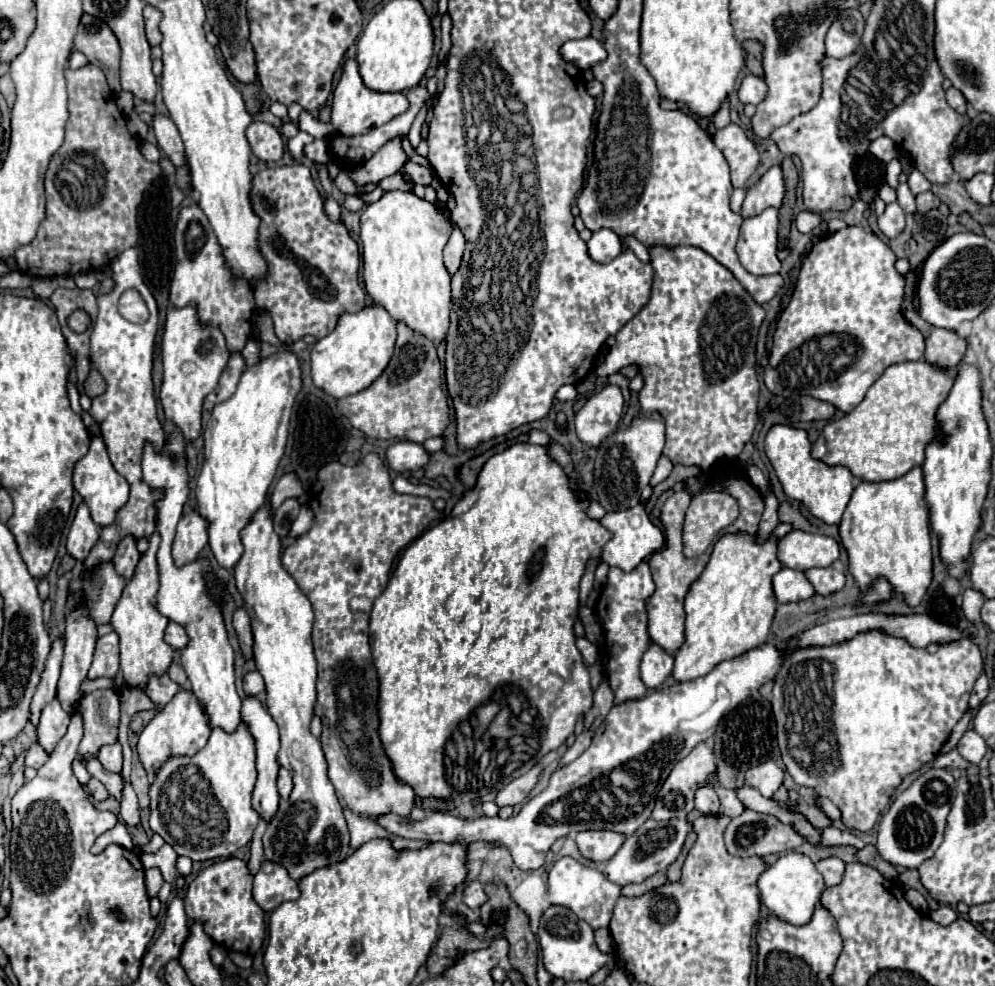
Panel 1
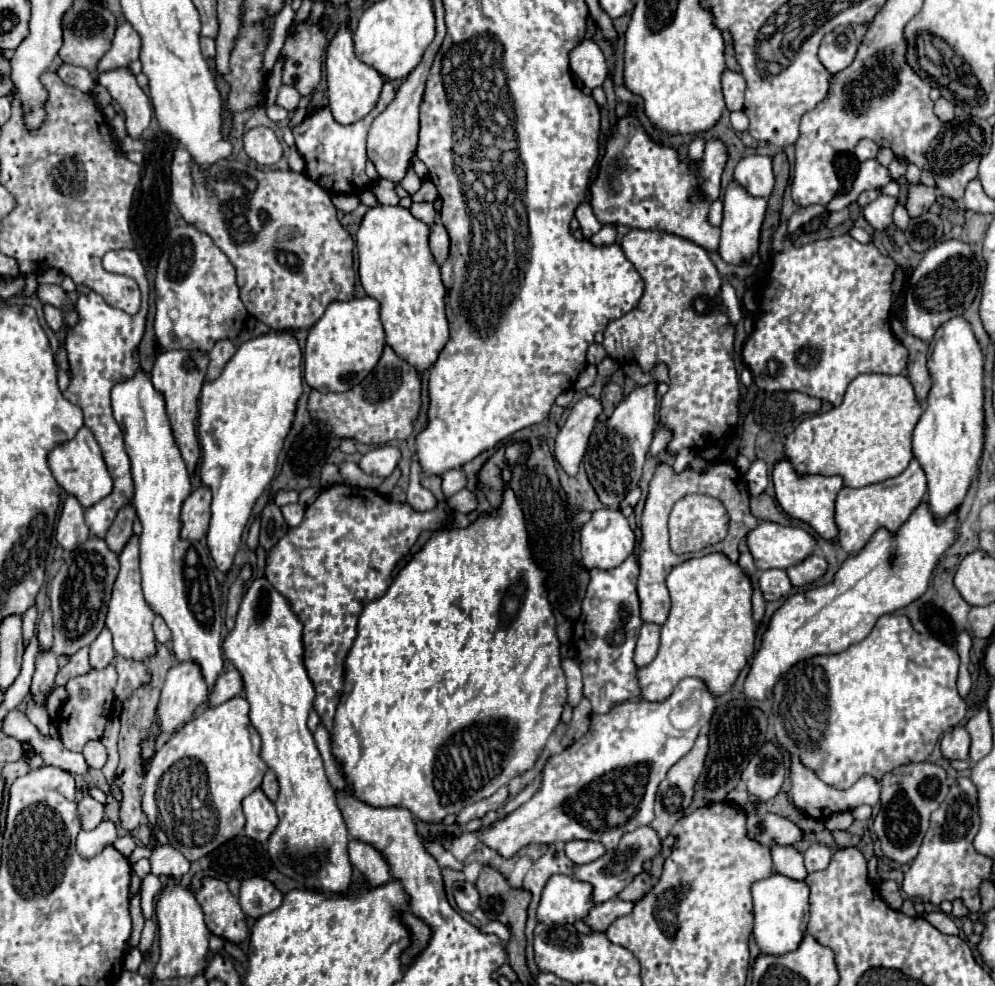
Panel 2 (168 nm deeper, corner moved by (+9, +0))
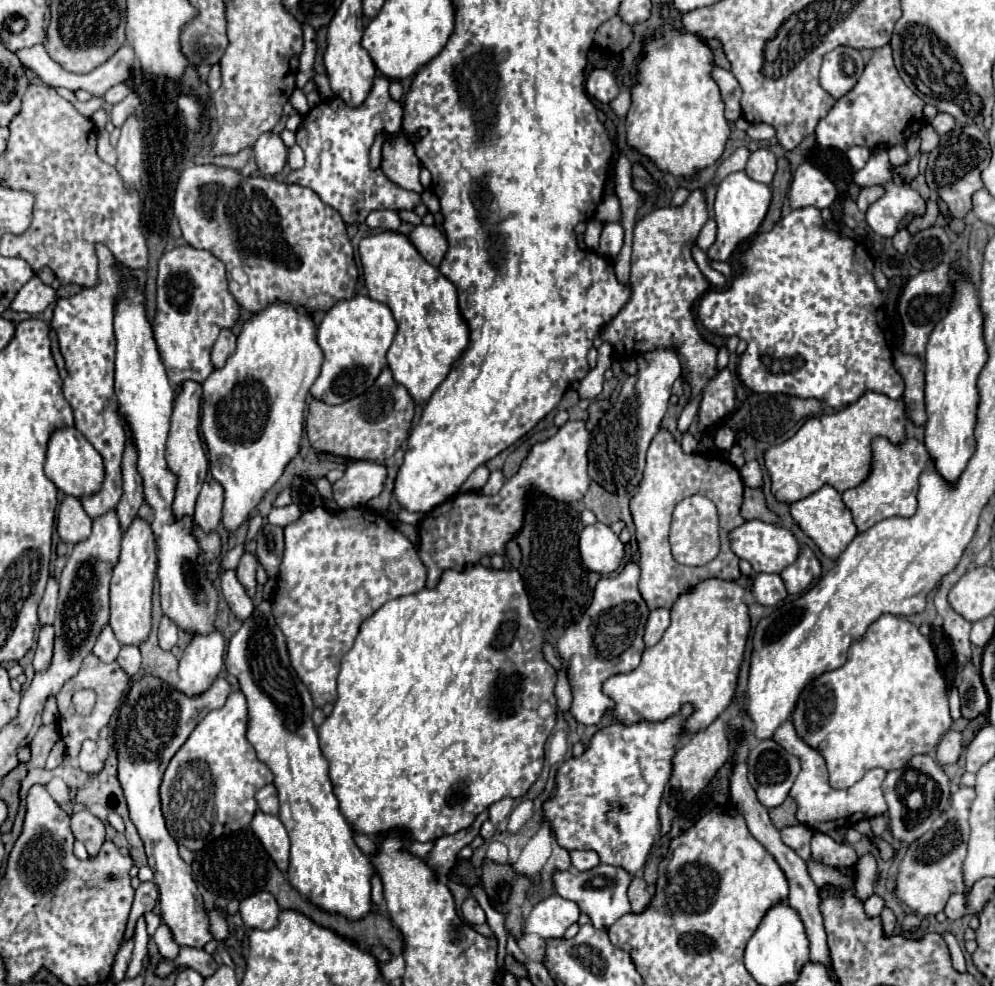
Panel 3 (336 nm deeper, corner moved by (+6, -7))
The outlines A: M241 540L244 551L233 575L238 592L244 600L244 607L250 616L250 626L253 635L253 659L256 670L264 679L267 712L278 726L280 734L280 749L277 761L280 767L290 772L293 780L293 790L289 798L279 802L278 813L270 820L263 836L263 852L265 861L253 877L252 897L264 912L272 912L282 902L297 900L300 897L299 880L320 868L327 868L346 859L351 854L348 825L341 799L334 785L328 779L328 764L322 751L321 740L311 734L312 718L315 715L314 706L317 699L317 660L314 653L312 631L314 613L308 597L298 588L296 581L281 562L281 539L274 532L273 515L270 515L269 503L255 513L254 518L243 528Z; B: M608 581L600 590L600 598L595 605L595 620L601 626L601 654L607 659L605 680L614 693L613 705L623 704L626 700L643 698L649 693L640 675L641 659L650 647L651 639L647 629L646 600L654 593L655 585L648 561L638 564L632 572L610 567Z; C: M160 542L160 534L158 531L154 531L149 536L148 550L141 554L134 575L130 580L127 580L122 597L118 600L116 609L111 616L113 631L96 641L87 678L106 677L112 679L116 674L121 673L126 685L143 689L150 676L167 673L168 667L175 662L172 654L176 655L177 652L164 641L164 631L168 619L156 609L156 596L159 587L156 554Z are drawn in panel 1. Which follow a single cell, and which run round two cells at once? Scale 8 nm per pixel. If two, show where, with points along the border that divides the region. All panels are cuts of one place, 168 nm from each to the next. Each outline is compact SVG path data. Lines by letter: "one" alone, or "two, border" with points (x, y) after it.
A: two, border (265, 861), (269, 860), (279, 863), (293, 879), (298, 881)
B: one
C: two, border (113, 631), (119, 639), (119, 672)

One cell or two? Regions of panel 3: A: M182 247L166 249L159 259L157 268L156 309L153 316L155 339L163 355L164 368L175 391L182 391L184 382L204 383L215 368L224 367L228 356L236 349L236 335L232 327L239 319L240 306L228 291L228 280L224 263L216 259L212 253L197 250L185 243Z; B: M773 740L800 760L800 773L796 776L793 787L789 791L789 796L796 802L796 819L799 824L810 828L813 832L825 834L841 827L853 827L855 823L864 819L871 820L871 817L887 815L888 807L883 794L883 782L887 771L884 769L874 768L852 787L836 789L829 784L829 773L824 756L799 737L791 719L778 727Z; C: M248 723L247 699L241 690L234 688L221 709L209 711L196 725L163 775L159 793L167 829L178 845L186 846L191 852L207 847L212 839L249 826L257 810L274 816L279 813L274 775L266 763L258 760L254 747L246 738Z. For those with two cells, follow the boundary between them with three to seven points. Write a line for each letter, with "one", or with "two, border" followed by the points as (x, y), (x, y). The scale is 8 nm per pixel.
A: two, border (230, 328), (225, 328), (213, 343), (210, 359), (214, 368)
B: one
C: two, border (272, 784), (268, 783), (262, 786), (255, 793), (254, 798), (257, 809)

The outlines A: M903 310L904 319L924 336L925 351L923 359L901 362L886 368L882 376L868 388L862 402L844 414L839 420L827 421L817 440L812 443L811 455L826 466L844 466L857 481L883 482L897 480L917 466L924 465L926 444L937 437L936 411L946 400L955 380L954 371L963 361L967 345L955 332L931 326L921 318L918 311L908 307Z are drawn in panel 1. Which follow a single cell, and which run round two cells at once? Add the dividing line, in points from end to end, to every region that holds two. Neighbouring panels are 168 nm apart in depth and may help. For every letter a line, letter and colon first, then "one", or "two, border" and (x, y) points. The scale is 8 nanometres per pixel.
A: two, border (923, 360), (938, 366), (953, 372)

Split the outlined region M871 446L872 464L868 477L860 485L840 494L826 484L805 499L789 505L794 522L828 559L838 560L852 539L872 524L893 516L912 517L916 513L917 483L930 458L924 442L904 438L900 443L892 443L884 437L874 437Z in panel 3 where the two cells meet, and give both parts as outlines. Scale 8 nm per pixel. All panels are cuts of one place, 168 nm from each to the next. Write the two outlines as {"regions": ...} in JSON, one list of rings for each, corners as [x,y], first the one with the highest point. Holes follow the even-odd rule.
{"regions":[[[[874,437],[872,439],[872,464],[870,464],[870,471],[868,477],[852,489],[846,489],[841,494],[842,502],[853,515],[854,523],[859,532],[867,531],[872,527],[872,524],[879,523],[883,519],[893,516],[912,517],[916,513],[917,508],[917,483],[921,471],[924,471],[926,462],[930,455],[924,442],[917,441],[913,438],[904,438],[900,443],[892,443],[889,439],[884,437]]],[[[828,484],[805,499],[789,505],[789,510],[800,529],[816,543],[825,557],[834,561],[838,560],[841,553],[859,533],[850,509],[847,509],[842,502],[841,494]]]]}

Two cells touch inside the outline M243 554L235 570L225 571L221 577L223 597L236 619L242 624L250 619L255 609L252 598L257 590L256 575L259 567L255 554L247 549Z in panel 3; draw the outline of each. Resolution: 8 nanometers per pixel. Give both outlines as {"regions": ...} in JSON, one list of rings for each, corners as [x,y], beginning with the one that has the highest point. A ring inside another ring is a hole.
{"regions":[[[[247,549],[243,554],[240,556],[238,566],[235,567],[236,578],[244,586],[247,595],[253,598],[257,590],[256,575],[259,562],[257,561],[256,555],[250,553]]],[[[235,570],[225,571],[221,577],[221,591],[228,603],[228,607],[234,613],[236,619],[243,624],[250,619],[255,609],[252,598],[247,595],[244,586],[236,578]]]]}

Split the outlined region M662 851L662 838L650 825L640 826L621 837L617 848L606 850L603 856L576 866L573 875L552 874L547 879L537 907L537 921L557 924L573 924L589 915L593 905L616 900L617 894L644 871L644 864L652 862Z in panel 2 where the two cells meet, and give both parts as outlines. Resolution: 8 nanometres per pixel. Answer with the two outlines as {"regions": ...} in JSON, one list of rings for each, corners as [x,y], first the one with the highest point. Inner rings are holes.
{"regions":[[[[650,825],[640,826],[633,832],[624,834],[617,848],[606,850],[603,856],[593,860],[593,862],[576,866],[573,876],[577,877],[577,880],[587,881],[593,885],[594,905],[602,904],[607,900],[613,901],[616,900],[617,894],[626,888],[637,874],[644,871],[644,864],[656,859],[656,856],[660,855],[661,851],[662,838],[657,833],[657,830],[651,828]]],[[[567,874],[547,879],[537,907],[537,921],[573,924],[583,920],[593,908],[593,885]]]]}

